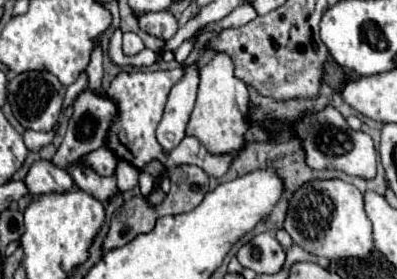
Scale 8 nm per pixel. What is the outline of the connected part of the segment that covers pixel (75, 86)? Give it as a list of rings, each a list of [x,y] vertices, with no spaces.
[[[82,71],[82,75],[66,89],[66,99],[64,99],[64,107],[68,107],[72,101],[74,101],[74,97],[80,93],[80,91],[84,91],[88,87],[88,73],[86,71]]]

